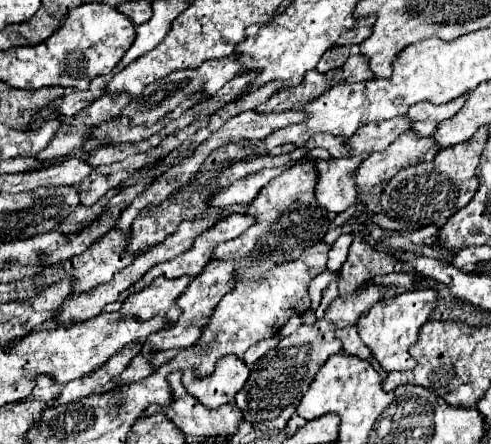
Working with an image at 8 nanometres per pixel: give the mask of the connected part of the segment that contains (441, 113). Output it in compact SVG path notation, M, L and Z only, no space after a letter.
M462 94L462 98L454 98L454 100L450 100L446 104L438 104L438 106L432 106L432 102L420 102L420 104L410 106L410 112L406 116L412 120L412 130L422 136L432 136L440 122L458 114L458 110L464 106L466 98L468 96Z

